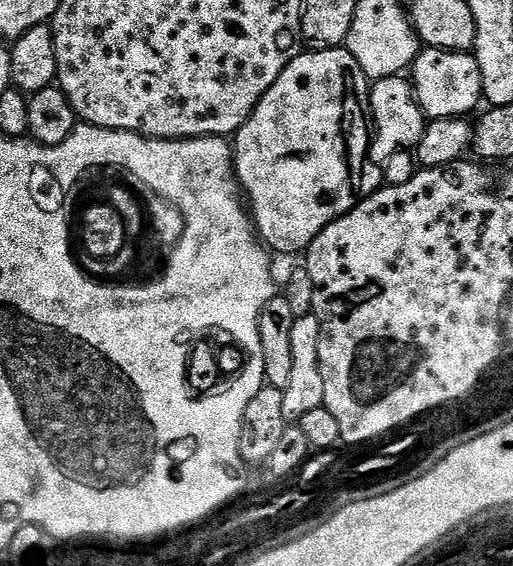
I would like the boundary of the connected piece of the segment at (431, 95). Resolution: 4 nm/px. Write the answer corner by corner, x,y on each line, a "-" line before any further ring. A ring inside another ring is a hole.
421,48
412,64
410,80
425,118
433,121
451,117
464,119
469,116
467,113
475,114
481,108
479,105
482,105
484,96
482,71
471,52
455,53
452,49

